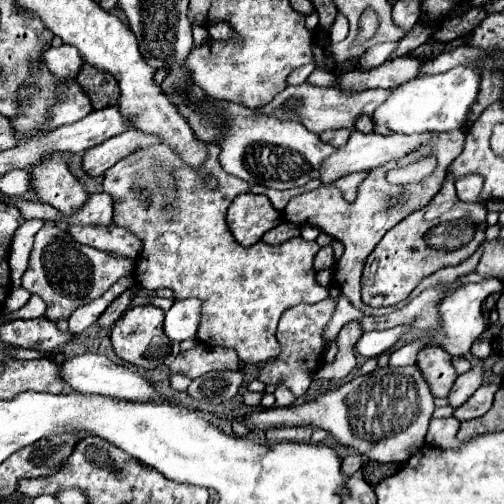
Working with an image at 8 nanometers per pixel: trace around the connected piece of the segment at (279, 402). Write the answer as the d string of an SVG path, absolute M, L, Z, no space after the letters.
M276 386L274 396L276 396L276 406L292 406L296 402L296 396L284 386Z

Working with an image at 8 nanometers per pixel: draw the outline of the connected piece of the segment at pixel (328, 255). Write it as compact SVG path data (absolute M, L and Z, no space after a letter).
M324 246L324 248L320 248L318 256L314 258L314 268L316 268L316 270L324 270L324 268L332 268L332 266L334 266L332 246Z

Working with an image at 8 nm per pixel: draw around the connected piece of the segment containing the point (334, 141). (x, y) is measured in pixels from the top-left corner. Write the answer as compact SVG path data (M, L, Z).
M336 128L336 130L326 130L320 134L320 138L326 144L332 144L334 148L342 148L348 142L348 136L352 134L352 128Z

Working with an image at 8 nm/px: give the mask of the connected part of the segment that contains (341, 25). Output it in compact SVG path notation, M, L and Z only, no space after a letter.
M338 14L338 16L336 16L336 22L334 22L334 26L332 26L332 32L330 32L330 42L332 42L332 44L338 44L338 42L342 42L346 36L348 36L348 20L346 20L342 14Z

